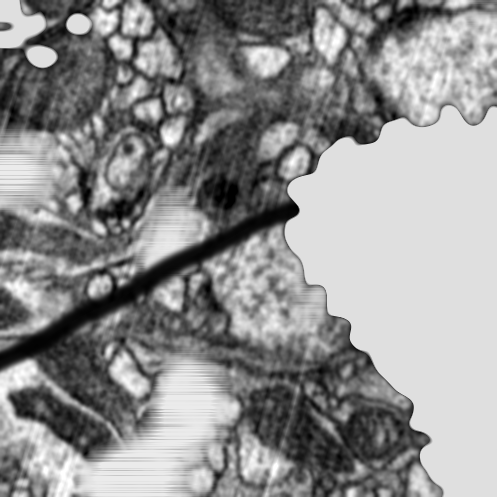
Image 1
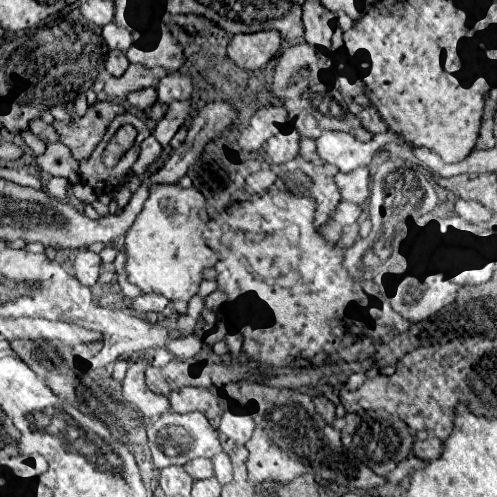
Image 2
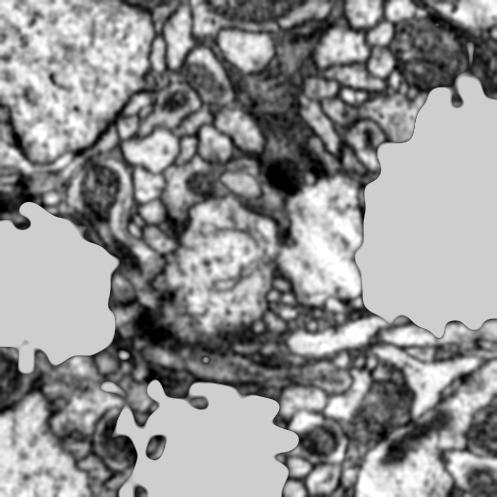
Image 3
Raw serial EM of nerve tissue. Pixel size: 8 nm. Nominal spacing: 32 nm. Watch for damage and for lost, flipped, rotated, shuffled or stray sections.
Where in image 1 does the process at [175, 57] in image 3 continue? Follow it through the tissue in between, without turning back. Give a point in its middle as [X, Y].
[330, 37]

